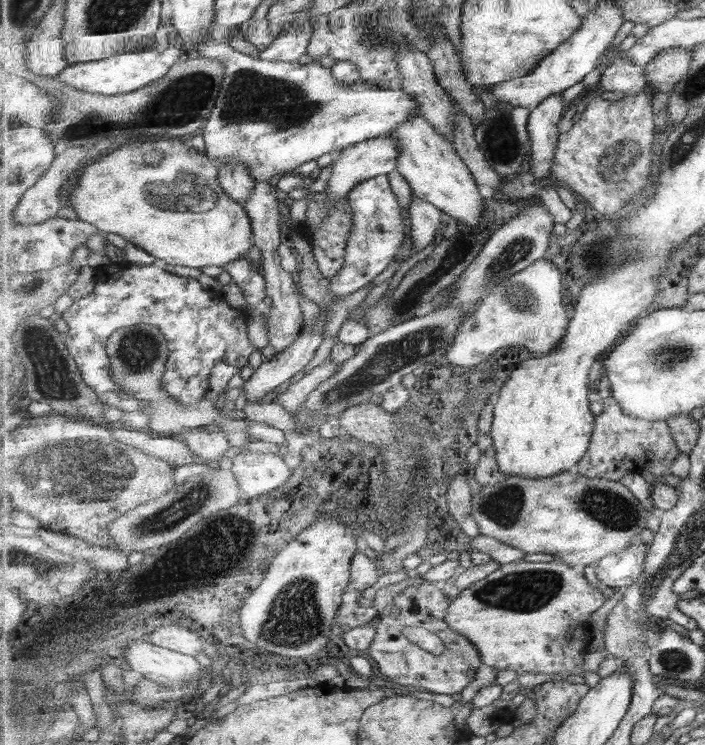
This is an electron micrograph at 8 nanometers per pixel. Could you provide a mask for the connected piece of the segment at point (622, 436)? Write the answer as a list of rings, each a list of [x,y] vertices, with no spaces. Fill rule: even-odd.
[[[613,396],[603,400],[603,403],[604,411],[596,416],[591,444],[587,454],[580,460],[578,474],[621,481],[627,474],[648,471],[655,476],[653,484],[662,483],[661,475],[672,474],[673,461],[681,454],[670,426],[661,420],[652,422],[628,416]]]

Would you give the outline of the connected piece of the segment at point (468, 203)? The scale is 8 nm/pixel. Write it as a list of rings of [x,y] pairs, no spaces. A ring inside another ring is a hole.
[[[413,115],[413,118],[405,120],[388,136],[401,146],[397,171],[409,181],[415,195],[434,204],[455,220],[460,220],[465,226],[478,227],[483,214],[483,198],[477,191],[476,177],[459,156],[455,145],[421,115]]]

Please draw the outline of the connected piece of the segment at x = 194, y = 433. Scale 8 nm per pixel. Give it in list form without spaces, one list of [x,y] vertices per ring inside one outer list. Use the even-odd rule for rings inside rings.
[[[199,427],[192,429],[184,436],[191,451],[207,460],[220,460],[221,457],[233,453],[233,447],[227,440],[229,433],[219,428],[219,431],[205,430]]]

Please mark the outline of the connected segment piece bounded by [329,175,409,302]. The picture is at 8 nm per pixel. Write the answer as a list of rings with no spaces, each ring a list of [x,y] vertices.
[[[388,175],[364,180],[353,188],[348,198],[349,204],[353,206],[352,238],[349,238],[347,264],[329,283],[333,294],[331,302],[365,288],[383,270],[387,270],[389,264],[400,254],[409,234],[400,197],[393,190]]]

